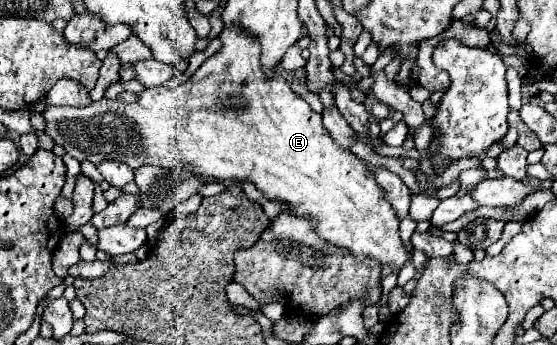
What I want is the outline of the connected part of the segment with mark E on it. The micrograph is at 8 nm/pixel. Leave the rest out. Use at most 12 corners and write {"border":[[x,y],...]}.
{"border":[[259,44],[133,104],[47,108],[79,162],[249,180],[357,260],[411,260],[375,174]]}

